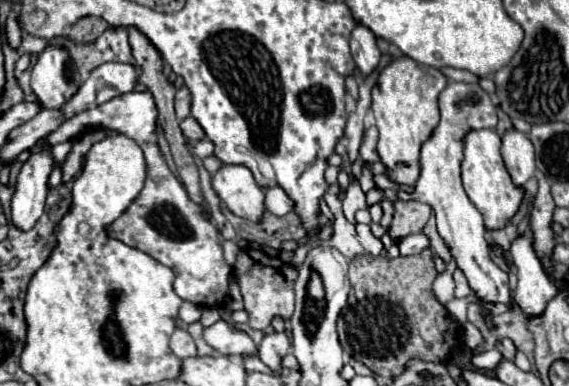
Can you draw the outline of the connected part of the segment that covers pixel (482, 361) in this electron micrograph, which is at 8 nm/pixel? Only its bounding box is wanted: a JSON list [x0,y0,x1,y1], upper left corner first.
[471,350,501,370]

